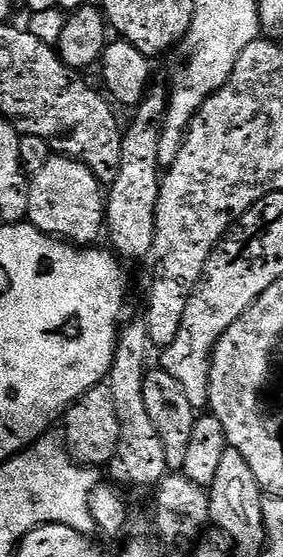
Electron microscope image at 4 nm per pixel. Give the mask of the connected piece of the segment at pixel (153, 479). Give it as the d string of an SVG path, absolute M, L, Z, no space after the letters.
M126 322L120 328L117 336L117 348L113 354L113 364L107 376L107 386L111 389L111 397L115 401L115 413L119 417L119 446L115 448L115 457L107 464L107 472L114 484L118 488L124 487L149 487L156 488L157 484L170 474L169 466L166 463L166 457L163 454L163 443L159 441L159 435L155 430L155 425L151 422L151 417L147 414L147 408L143 402L143 381L147 364L145 364L145 350L150 350L150 341L148 329L144 322L137 323Z

